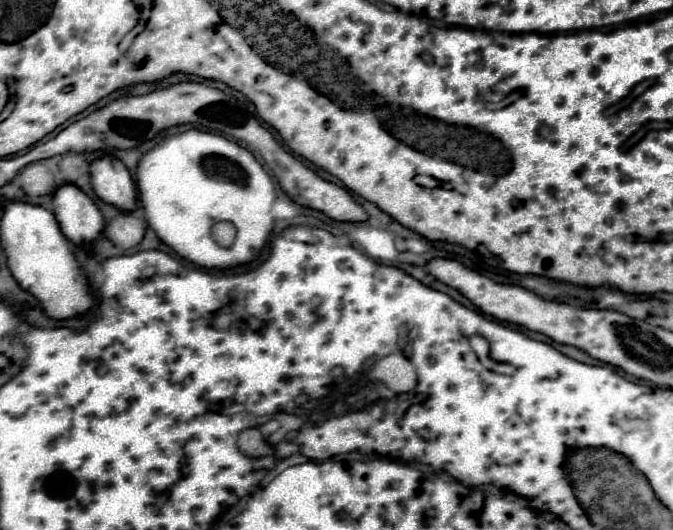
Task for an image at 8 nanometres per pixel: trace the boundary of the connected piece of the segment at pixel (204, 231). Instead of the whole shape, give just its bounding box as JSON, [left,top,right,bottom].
[136,130,276,270]

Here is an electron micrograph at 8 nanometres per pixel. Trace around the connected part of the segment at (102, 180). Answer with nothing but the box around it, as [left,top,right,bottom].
[90,156,138,212]

